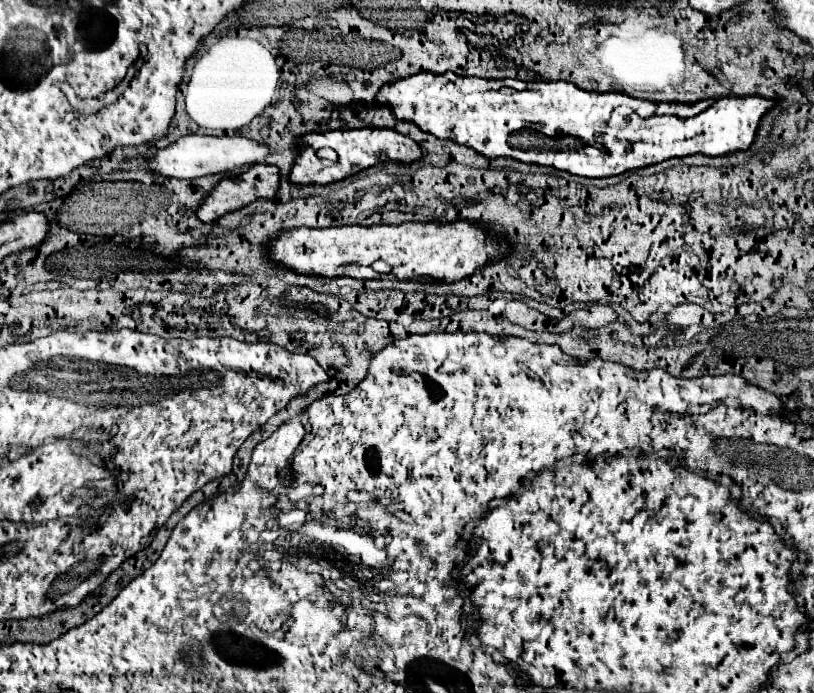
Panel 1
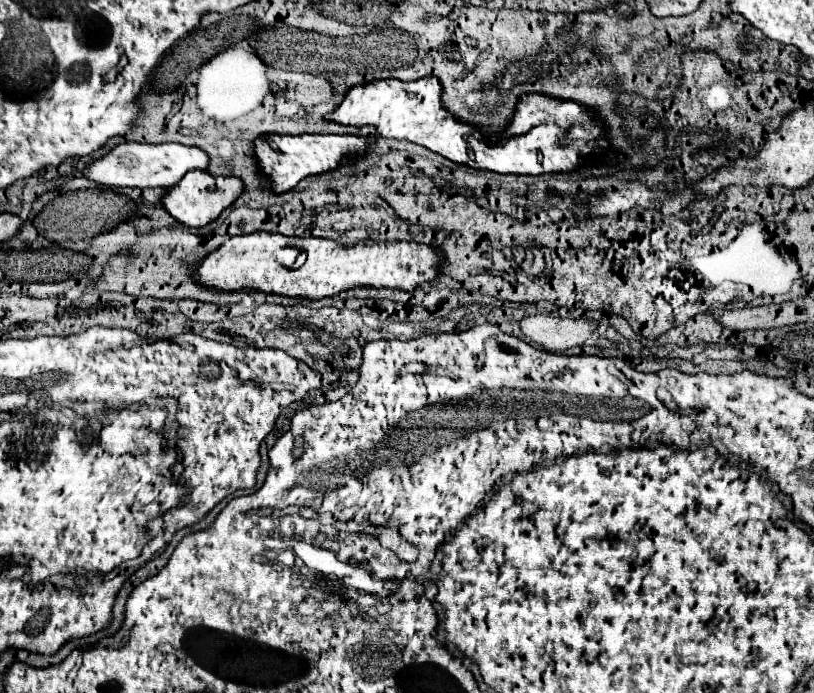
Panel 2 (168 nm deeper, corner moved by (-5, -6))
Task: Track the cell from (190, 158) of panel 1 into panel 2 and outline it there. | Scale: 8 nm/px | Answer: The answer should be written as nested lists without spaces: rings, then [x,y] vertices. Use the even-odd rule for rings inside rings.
[[[122,142],[116,148],[112,148],[108,154],[104,154],[102,158],[90,162],[84,170],[80,170],[80,174],[100,186],[132,186],[132,188],[148,188],[148,186],[160,186],[160,188],[168,188],[174,182],[178,182],[178,178],[182,178],[182,174],[186,174],[188,170],[206,170],[208,168],[208,154],[202,152],[200,148],[194,146],[184,146],[184,144],[140,144],[140,142]]]

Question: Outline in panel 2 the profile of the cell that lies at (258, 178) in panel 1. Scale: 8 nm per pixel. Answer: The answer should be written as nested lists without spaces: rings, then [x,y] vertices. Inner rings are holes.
[[[190,170],[190,174],[184,174],[180,182],[170,186],[166,194],[160,198],[164,210],[172,214],[176,220],[180,220],[186,226],[206,226],[210,220],[216,220],[224,208],[228,208],[242,192],[242,180],[240,178],[214,178],[206,170]]]

